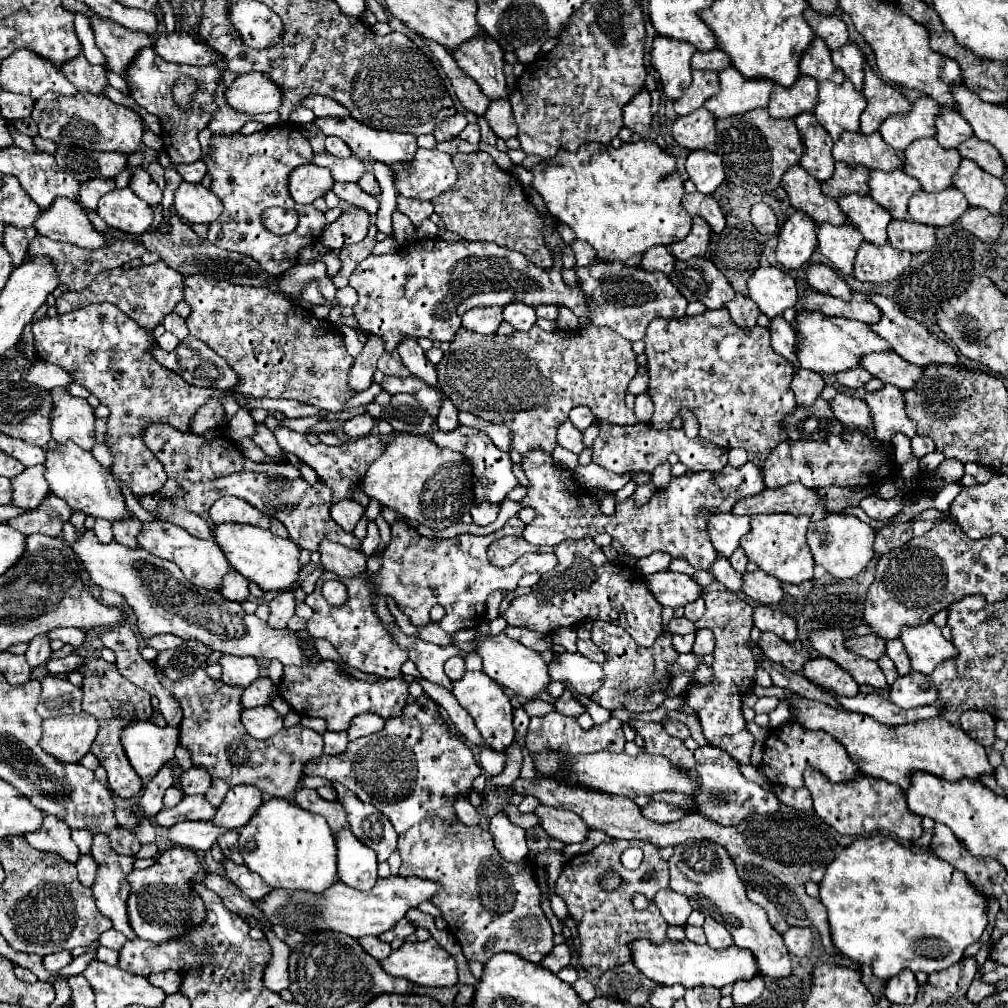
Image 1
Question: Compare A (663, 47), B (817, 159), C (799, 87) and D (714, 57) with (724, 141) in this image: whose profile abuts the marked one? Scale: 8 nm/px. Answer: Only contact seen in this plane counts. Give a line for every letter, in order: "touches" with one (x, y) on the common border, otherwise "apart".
A: apart
B: touches (801, 139)
C: touches (777, 118)
D: apart

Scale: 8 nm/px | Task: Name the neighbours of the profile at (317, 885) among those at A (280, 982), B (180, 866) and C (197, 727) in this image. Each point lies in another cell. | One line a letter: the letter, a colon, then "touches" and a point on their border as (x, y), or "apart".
A: apart
B: apart
C: touches (276, 797)

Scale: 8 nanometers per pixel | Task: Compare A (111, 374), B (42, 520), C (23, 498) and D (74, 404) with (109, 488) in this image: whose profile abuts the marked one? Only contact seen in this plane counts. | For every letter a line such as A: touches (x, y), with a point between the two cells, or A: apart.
A: touches (114, 476)
B: touches (62, 499)
C: touches (45, 478)
D: touches (74, 443)

